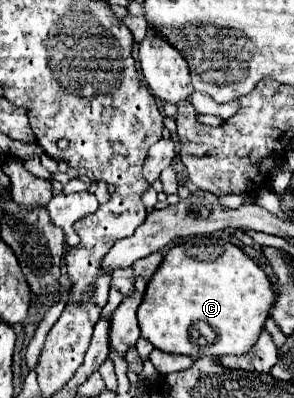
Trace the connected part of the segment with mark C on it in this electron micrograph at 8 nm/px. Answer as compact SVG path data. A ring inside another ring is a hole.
M194 239L194 241L188 241L188 243L182 243L182 245L174 245L166 257L162 259L160 267L156 269L156 275L150 279L148 287L146 287L146 293L144 293L144 299L138 307L138 323L140 323L140 331L142 331L142 337L148 339L156 349L164 351L164 353L178 353L178 355L190 355L194 359L198 357L224 357L224 355L244 355L252 349L252 345L256 343L262 327L264 327L264 321L266 317L270 315L270 307L274 303L274 291L270 287L270 281L266 277L266 273L244 253L240 251L236 245L232 245L230 241L222 241L222 239L216 239L214 243L210 239Z

